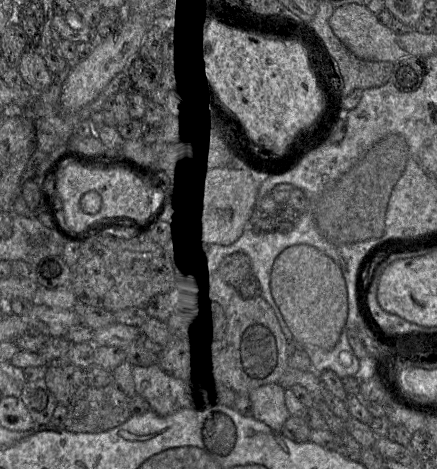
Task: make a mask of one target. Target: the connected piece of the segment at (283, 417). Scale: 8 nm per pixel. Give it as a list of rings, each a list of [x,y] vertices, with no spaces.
[[[268,384],[251,391],[252,417],[275,431],[281,431],[291,417],[285,403],[285,390],[279,384]]]

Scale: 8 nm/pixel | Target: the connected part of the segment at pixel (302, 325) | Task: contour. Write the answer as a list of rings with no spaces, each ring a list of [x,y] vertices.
[[[298,244],[284,249],[275,259],[271,292],[294,340],[305,348],[331,350],[346,325],[348,289],[340,267],[314,246]]]

